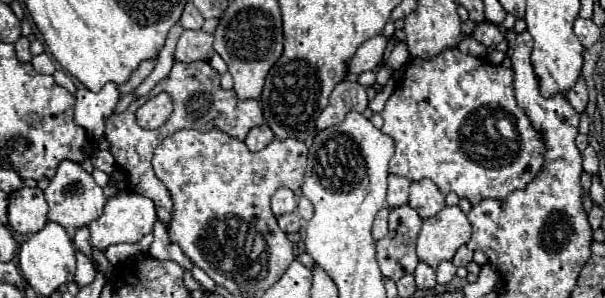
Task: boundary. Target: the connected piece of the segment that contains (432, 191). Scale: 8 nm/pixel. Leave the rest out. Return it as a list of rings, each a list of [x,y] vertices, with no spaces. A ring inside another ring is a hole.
[[[421,180],[411,184],[409,192],[409,206],[425,220],[433,218],[445,206],[445,196],[431,180]]]

